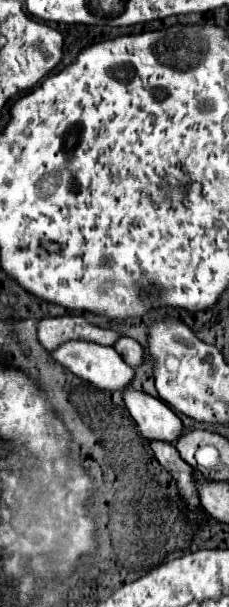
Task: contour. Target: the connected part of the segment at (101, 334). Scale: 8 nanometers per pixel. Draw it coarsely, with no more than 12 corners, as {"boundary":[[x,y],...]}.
{"boundary":[[82,316],[44,318],[38,340],[48,352],[70,340],[114,346],[114,330]]}

